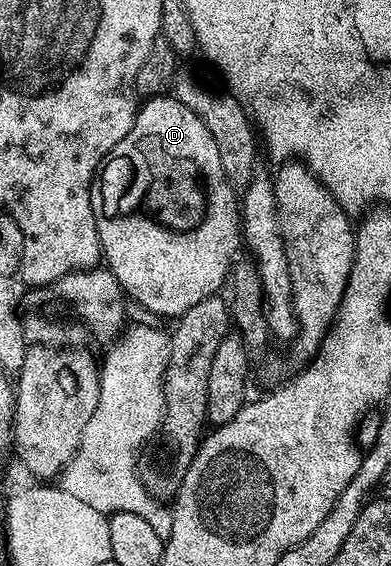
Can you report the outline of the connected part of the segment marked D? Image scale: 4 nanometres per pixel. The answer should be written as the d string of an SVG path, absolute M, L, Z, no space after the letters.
M171 94L153 95L139 104L130 133L126 133L126 137L122 137L122 141L118 141L114 149L110 149L108 156L101 162L95 179L92 180L92 208L107 270L118 280L120 290L131 302L133 299L134 302L141 303L146 310L153 311L156 315L179 317L185 315L194 305L198 305L198 301L217 294L221 290L219 287L229 282L230 272L238 255L236 250L241 250L242 247L242 211L238 206L238 195L229 185L226 173L222 171L222 157L218 154L218 145L215 144L210 129L202 125L198 113L191 111L185 103L178 101Z

